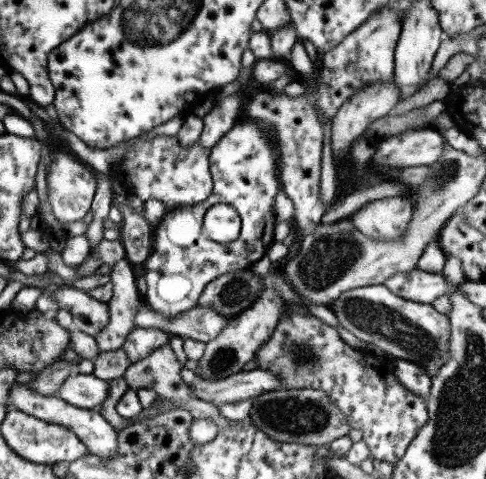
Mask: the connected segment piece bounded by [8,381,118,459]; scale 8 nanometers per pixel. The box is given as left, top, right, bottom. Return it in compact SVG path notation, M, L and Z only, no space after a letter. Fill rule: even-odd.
M16 381L11 386L8 400L14 403L13 408L28 413L30 416L35 416L46 422L67 426L76 436L80 437L80 440L83 441L89 452L93 455L98 455L105 459L113 459L113 454L118 444L118 432L104 419L99 411L75 407L64 402L64 400L56 395L44 396L43 394L38 394L33 388L29 388L27 384L18 385Z

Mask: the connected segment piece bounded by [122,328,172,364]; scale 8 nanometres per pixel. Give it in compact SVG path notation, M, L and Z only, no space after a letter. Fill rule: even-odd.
M134 328L126 337L122 349L126 351L131 364L146 358L163 344L170 343L170 336L154 328Z

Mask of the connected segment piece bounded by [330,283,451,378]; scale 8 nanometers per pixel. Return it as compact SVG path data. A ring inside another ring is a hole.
M384 283L344 291L330 303L332 312L340 325L366 343L372 343L382 351L419 364L431 376L451 359L451 325L444 315L431 304L406 300L390 292Z

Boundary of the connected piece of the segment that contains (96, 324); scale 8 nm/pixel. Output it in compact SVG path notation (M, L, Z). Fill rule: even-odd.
M44 287L43 293L53 295L60 310L69 310L73 316L73 328L90 336L96 336L106 327L110 320L109 303L94 299L88 292L66 287Z

